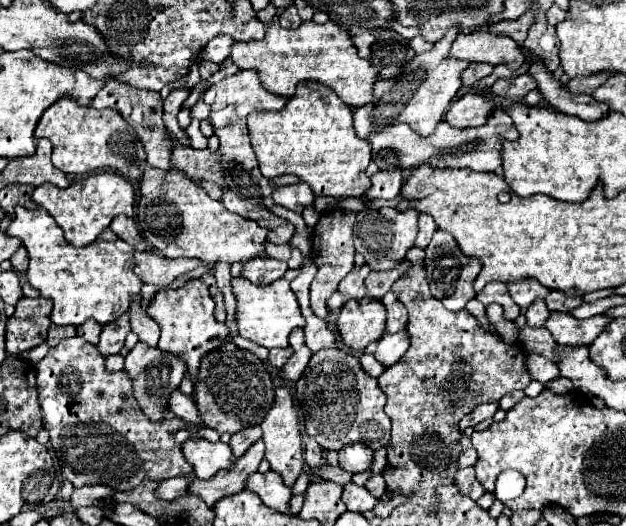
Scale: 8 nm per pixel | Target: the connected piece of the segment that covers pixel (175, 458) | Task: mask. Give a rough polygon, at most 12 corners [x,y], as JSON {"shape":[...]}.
{"shape":[[81,337],[35,365],[73,487],[191,475],[199,423],[149,421]]}

